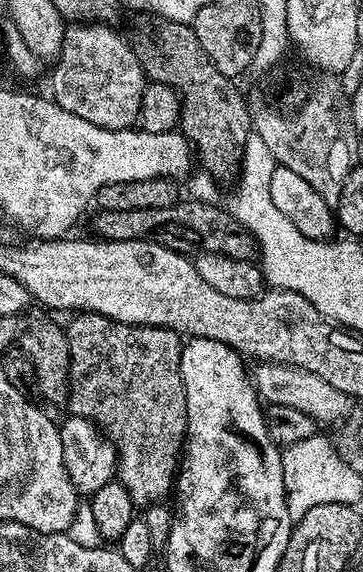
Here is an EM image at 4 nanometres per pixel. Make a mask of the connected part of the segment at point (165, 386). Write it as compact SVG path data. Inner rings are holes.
M85 312L85 418L95 423L100 428L101 433L117 449L116 477L127 488L134 507L137 508L164 503L169 490L171 494L175 486L175 479L187 437L185 432L187 428L187 396L183 388L183 376L179 372L182 345L182 335L169 330L165 326L126 326L123 322L112 322L110 318L105 318L102 314Z

